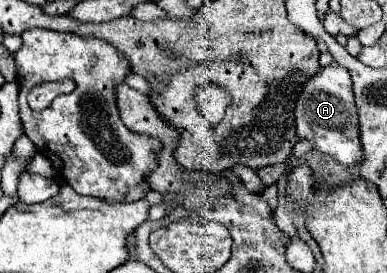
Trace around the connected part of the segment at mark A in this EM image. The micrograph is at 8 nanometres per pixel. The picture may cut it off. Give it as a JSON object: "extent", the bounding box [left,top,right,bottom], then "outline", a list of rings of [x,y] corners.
{"extent":[296,64,364,166],"outline":[[[330,64],[306,82],[296,102],[296,132],[298,138],[308,138],[316,150],[330,154],[344,166],[356,166],[362,160],[364,152],[360,146],[352,80],[344,66]]]}

